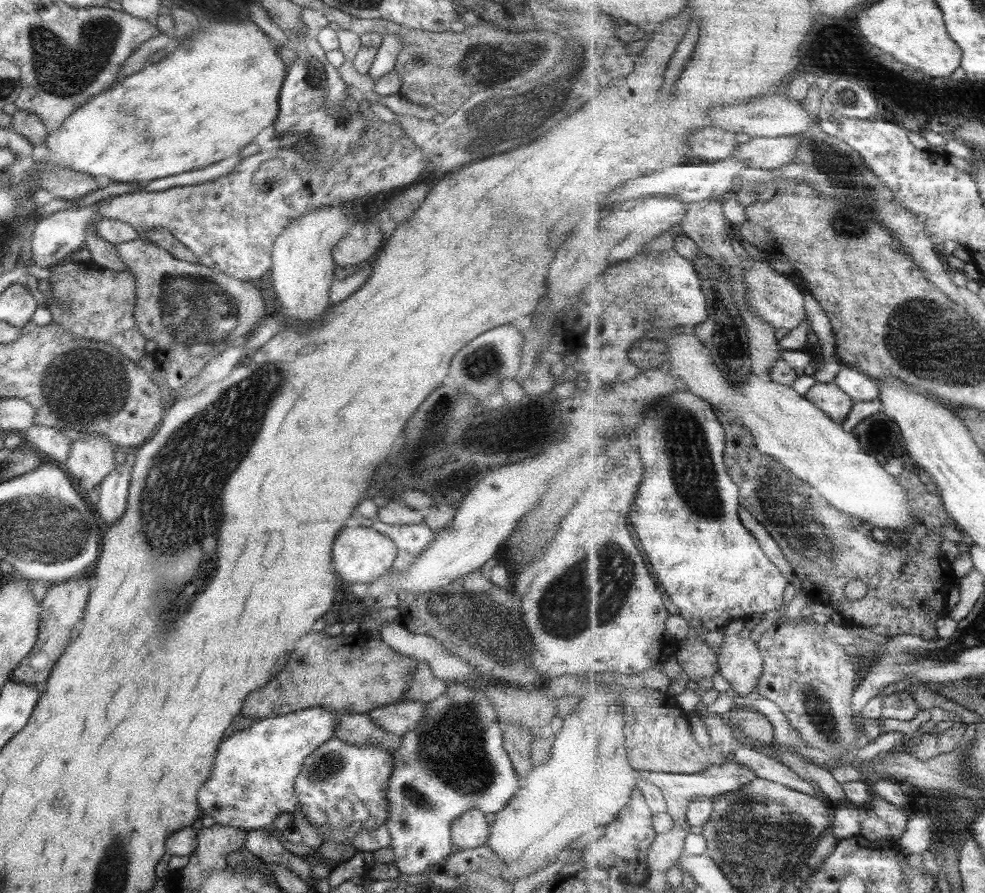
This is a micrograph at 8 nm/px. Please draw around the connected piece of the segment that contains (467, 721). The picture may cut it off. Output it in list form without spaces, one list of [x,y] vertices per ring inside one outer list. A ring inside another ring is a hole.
[[[460,682],[446,683],[445,692],[426,703],[426,711],[419,724],[416,727],[406,732],[400,738],[400,744],[396,748],[396,756],[392,758],[391,777],[385,785],[385,800],[387,800],[387,813],[388,817],[385,822],[386,830],[389,834],[389,845],[387,847],[393,850],[393,861],[398,872],[401,874],[425,874],[428,872],[428,868],[437,864],[441,859],[444,859],[448,854],[451,854],[454,850],[450,844],[450,828],[453,824],[452,820],[456,819],[463,812],[467,812],[471,809],[483,812],[484,814],[497,813],[511,796],[517,791],[518,777],[513,771],[513,766],[509,757],[502,747],[502,734],[501,724],[496,721],[496,716],[489,701],[482,695],[482,692],[474,690],[472,686],[467,684],[461,684]]]

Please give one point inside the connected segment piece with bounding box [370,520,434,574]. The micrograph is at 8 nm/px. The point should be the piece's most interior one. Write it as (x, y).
(409, 540)

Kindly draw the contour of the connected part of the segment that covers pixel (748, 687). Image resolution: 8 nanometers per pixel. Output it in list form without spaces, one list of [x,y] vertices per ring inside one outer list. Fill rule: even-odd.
[[[724,634],[719,654],[720,672],[733,687],[736,696],[747,696],[758,690],[765,661],[757,642],[739,634]]]

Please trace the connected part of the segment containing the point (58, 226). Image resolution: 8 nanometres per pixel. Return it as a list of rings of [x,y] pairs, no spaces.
[[[98,202],[89,206],[73,207],[59,210],[39,219],[33,227],[30,236],[31,259],[39,268],[46,268],[66,262],[67,257],[84,246],[84,228],[87,223],[95,221]]]

